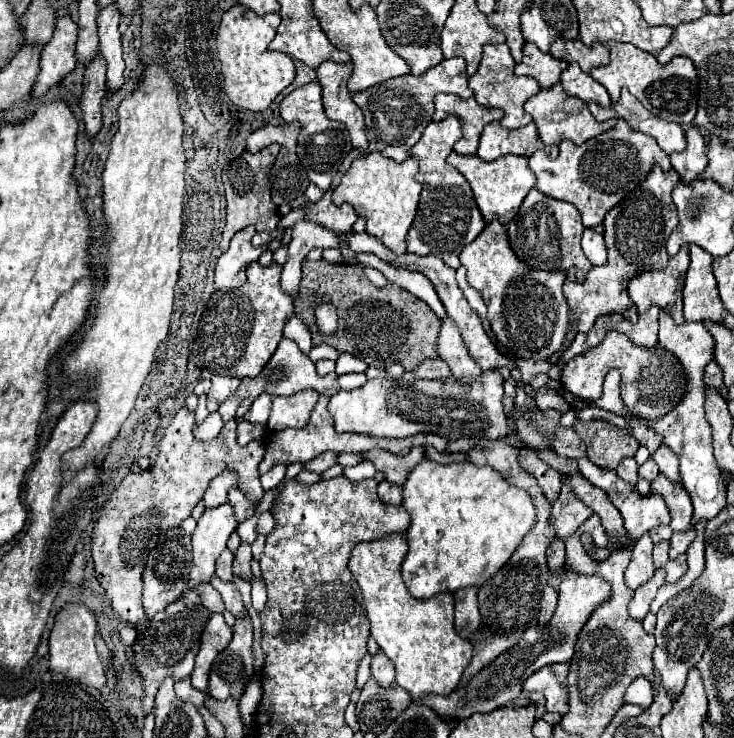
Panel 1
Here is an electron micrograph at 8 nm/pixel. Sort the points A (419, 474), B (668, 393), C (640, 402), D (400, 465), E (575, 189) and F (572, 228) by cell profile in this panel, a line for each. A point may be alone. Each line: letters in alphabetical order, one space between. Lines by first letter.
A
B C
D
E
F

